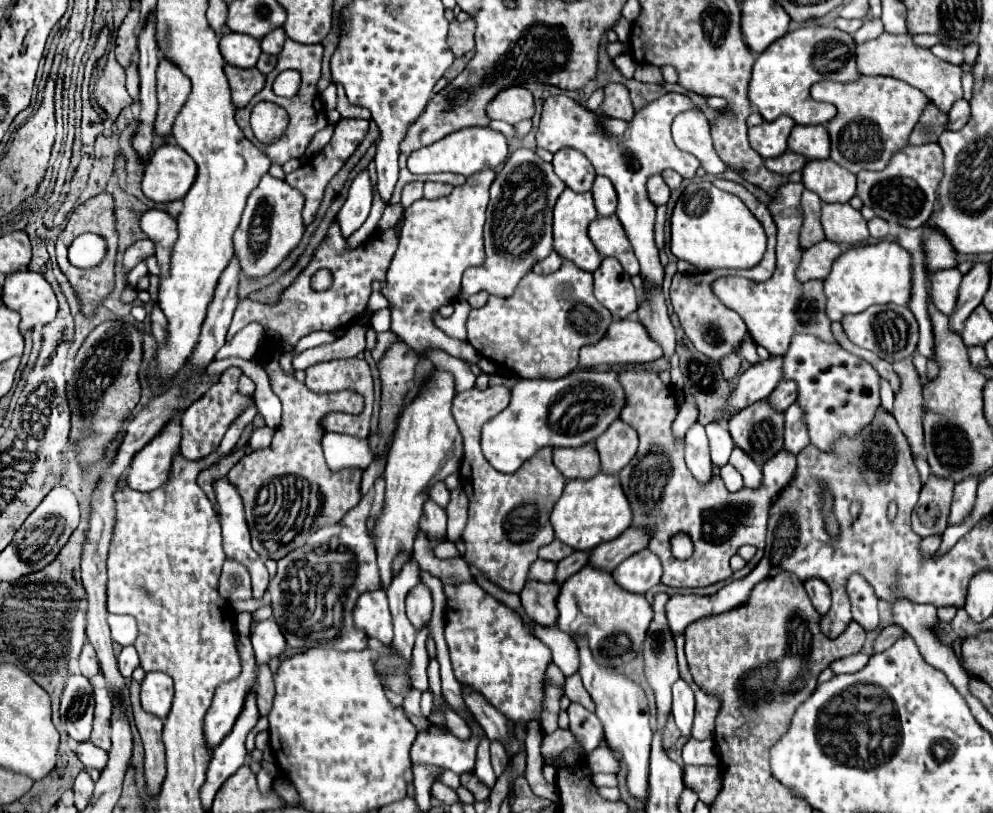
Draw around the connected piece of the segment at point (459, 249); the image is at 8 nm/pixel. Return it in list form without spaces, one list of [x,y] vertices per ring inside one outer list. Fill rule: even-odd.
[[[493,170],[477,172],[449,196],[437,200],[421,198],[409,206],[409,212],[405,212],[405,226],[387,270],[383,296],[387,298],[391,310],[391,330],[415,352],[439,348],[465,360],[467,364],[479,364],[481,360],[479,352],[475,352],[471,344],[455,340],[437,328],[433,324],[433,314],[459,296],[463,272],[471,266],[483,264],[483,224],[493,178]]]

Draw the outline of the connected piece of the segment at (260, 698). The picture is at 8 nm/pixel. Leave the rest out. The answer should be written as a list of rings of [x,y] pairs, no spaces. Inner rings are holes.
[[[259,666],[259,688],[257,688],[257,706],[261,716],[267,716],[271,712],[273,696],[275,696],[275,684],[273,684],[273,674],[269,666]]]

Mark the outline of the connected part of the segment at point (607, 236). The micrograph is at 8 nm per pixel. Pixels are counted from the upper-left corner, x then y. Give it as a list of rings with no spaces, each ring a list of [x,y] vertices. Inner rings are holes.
[[[615,214],[607,218],[595,218],[589,224],[589,238],[601,256],[617,258],[631,276],[639,274],[639,262],[635,260],[635,254],[631,252],[631,242],[627,240],[627,234],[623,232],[623,226],[619,224],[619,218]]]

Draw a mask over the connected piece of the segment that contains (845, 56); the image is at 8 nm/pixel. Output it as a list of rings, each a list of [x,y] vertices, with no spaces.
[[[805,26],[795,32],[789,32],[757,56],[748,86],[748,99],[753,106],[757,106],[759,114],[767,122],[779,118],[781,114],[787,114],[797,124],[827,124],[837,114],[837,108],[833,104],[813,100],[809,88],[819,80],[847,82],[859,76],[853,52],[853,36],[837,28]]]

